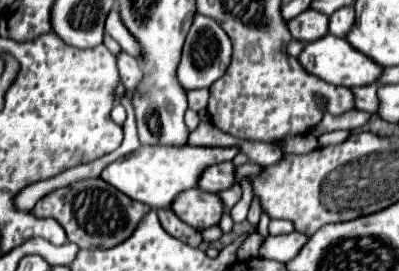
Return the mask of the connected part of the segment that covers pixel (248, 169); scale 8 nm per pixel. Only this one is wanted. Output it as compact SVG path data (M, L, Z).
M245 163L245 165L236 167L235 169L235 185L239 185L239 200L242 197L242 189L240 187L240 181L244 176L248 175L261 175L263 173L263 167L257 163Z

